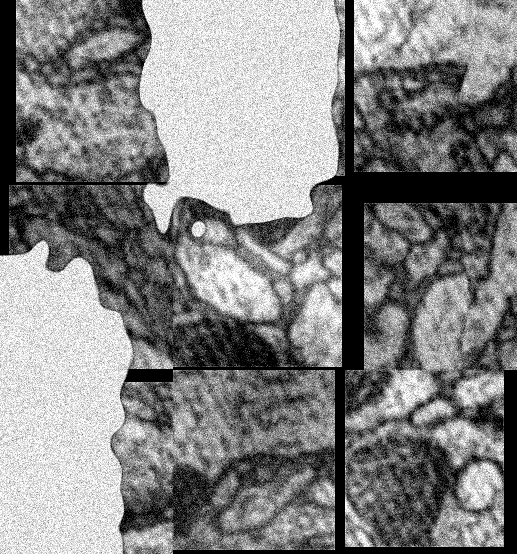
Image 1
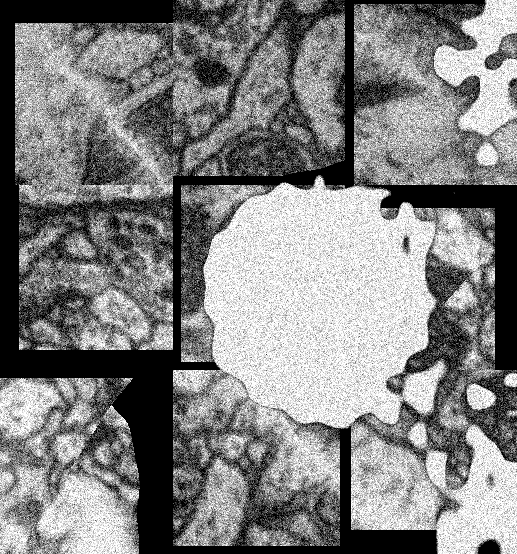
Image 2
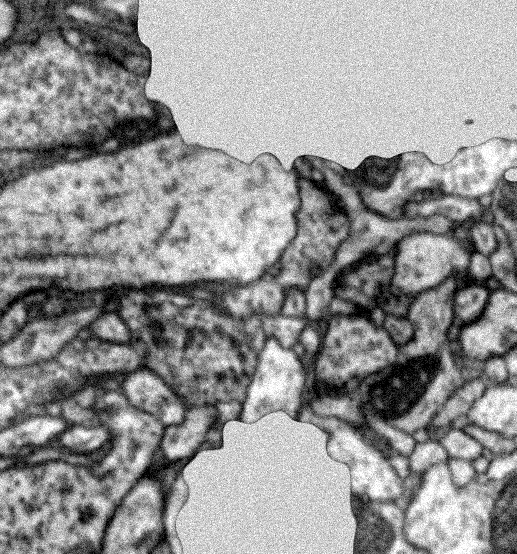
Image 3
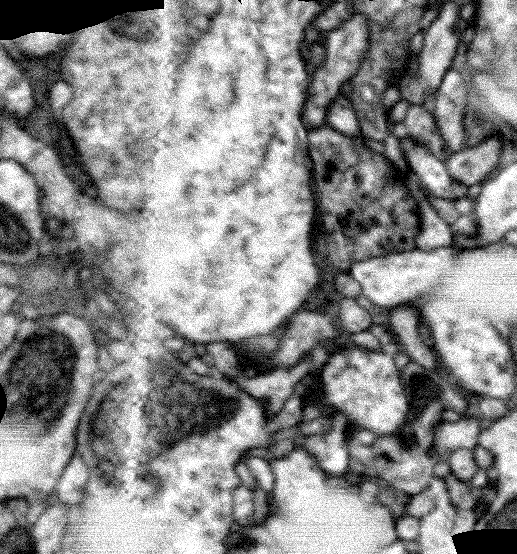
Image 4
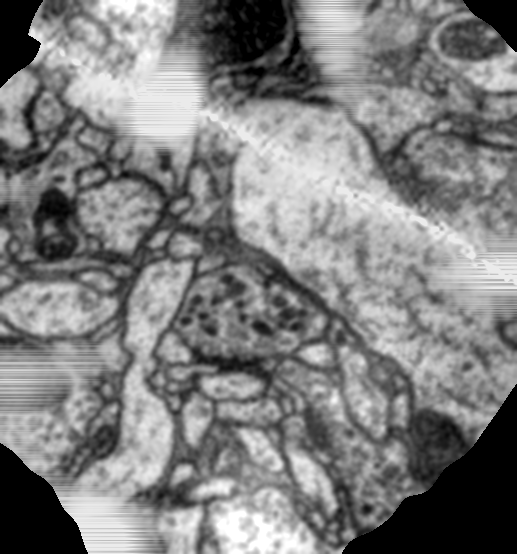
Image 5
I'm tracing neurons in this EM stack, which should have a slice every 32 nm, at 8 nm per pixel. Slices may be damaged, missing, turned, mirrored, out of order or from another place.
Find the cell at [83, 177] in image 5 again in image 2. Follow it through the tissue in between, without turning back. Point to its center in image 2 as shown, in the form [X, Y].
[1, 479]

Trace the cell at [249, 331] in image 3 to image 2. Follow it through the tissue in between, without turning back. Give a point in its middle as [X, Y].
[197, 446]

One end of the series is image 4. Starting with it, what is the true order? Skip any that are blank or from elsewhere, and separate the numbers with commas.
4, 5, 1, 3, 2

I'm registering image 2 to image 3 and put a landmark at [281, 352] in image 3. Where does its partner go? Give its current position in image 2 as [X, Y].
[228, 465]

